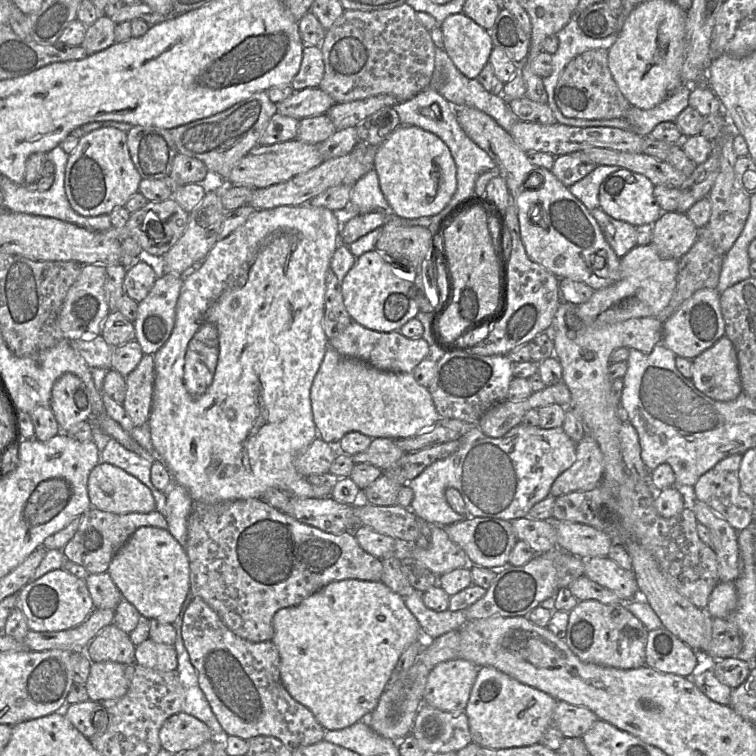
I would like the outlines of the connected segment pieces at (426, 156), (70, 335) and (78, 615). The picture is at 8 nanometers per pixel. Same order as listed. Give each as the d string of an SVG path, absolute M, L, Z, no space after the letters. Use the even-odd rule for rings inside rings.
M398 126L377 148L374 170L390 212L414 219L440 213L457 188L456 165L447 145L435 134L416 126Z
M84 264L79 276L67 291L61 306L59 327L65 339L92 340L101 334L102 323L110 313L105 298L105 281L106 266L99 264Z
M64 569L49 571L27 583L18 593L28 628L36 632L63 631L83 623L95 609L86 581Z

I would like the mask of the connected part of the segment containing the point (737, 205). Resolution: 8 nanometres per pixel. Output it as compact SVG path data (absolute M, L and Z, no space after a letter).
M734 135L721 139L720 172L708 195L711 202L711 216L706 225L710 233L710 242L715 249L725 255L741 234L750 212L750 196L739 186L734 166L738 156L733 148Z

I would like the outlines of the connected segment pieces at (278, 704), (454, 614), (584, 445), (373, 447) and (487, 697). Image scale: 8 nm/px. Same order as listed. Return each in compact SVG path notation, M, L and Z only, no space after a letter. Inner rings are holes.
M194 597L183 618L182 639L191 664L197 671L198 683L226 735L249 740L256 736L273 736L289 749L308 746L324 739L325 729L313 713L297 702L280 678L280 656L270 641L250 642L229 630L217 613L200 597Z
M413 591L402 597L409 611L417 619L422 637L431 640L441 635L457 630L467 622L466 609L459 611L446 610L436 612L427 608L422 600L422 593Z
M586 434L583 439L577 443L575 462L554 480L549 495L557 498L574 491L592 490L600 484L603 473L604 460L601 449L596 440L590 434Z
M374 438L365 451L352 455L351 458L355 464L369 463L385 471L405 454L397 446L396 440L398 439Z
M492 666L479 667L465 708L472 743L491 749L523 747L538 744L545 730L552 725L557 701L536 688L523 684Z

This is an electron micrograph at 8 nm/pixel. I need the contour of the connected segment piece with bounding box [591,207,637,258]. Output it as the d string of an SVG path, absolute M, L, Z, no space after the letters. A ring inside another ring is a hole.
M600 207L591 210L591 215L597 221L606 241L619 258L623 258L630 250L637 246L636 227L612 218Z

